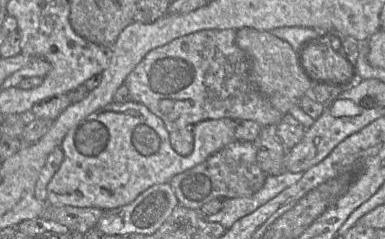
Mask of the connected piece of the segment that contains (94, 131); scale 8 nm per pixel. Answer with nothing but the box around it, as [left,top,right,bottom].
[46,100,235,210]

